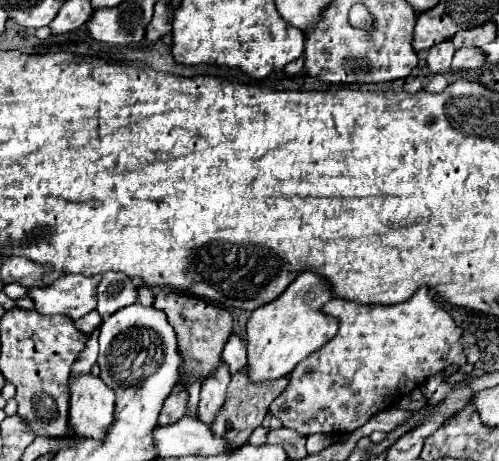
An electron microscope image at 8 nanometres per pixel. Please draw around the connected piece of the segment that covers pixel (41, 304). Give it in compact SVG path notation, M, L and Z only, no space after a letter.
M69 274L57 278L45 288L27 288L27 296L33 300L35 310L43 316L63 314L71 320L79 320L97 306L97 284L101 276Z

